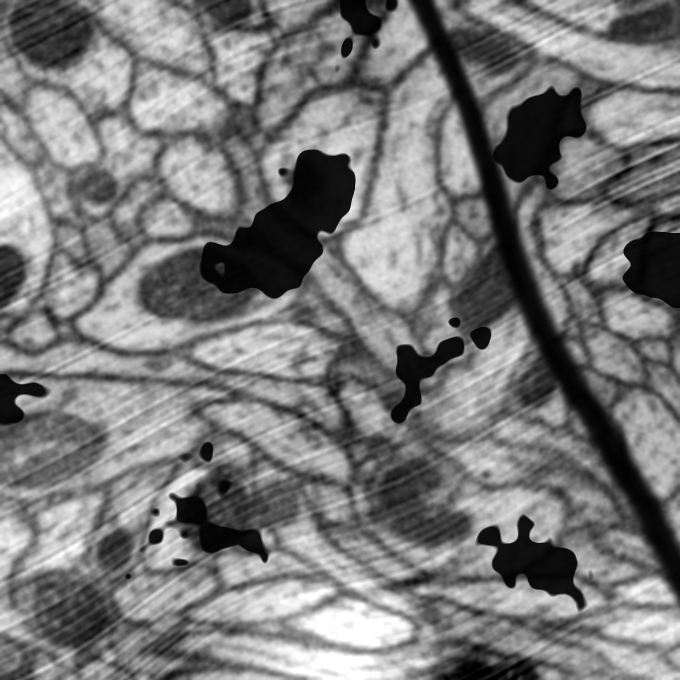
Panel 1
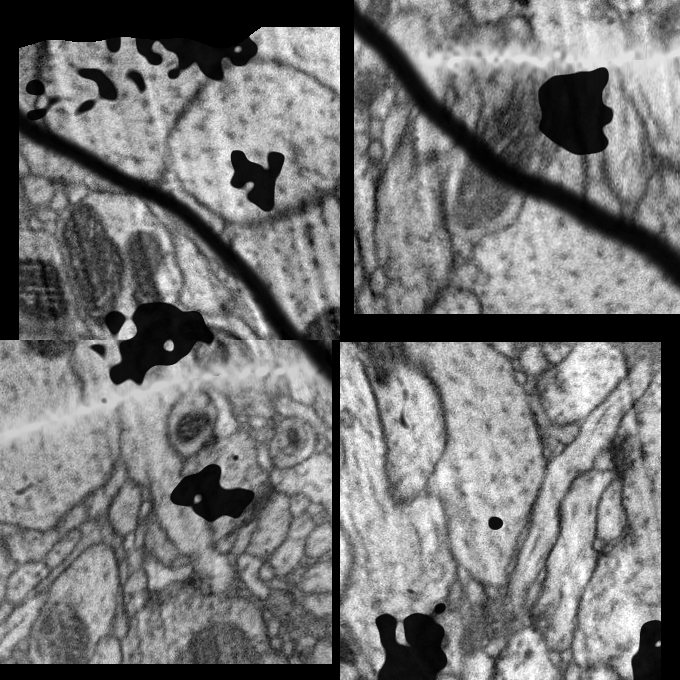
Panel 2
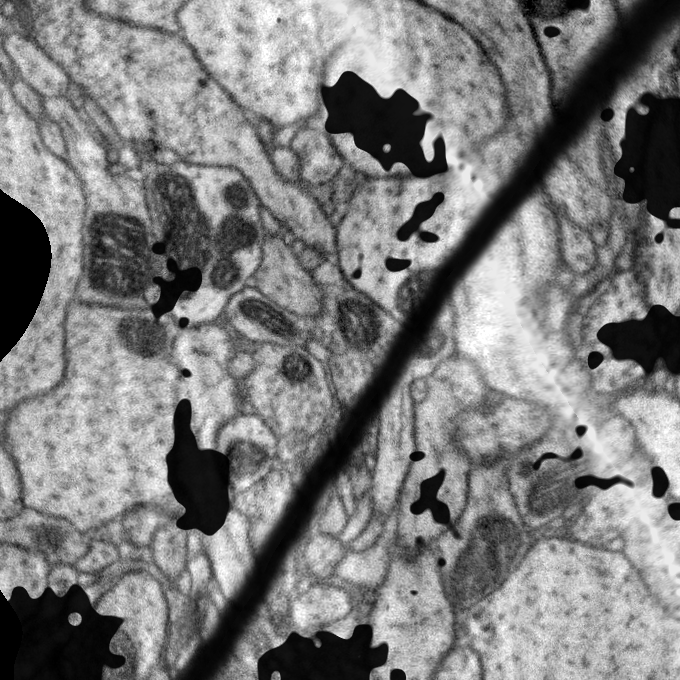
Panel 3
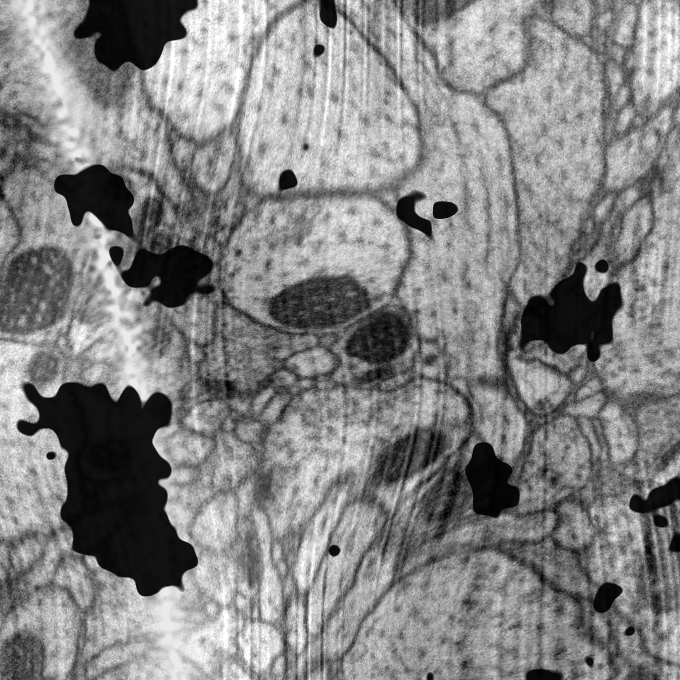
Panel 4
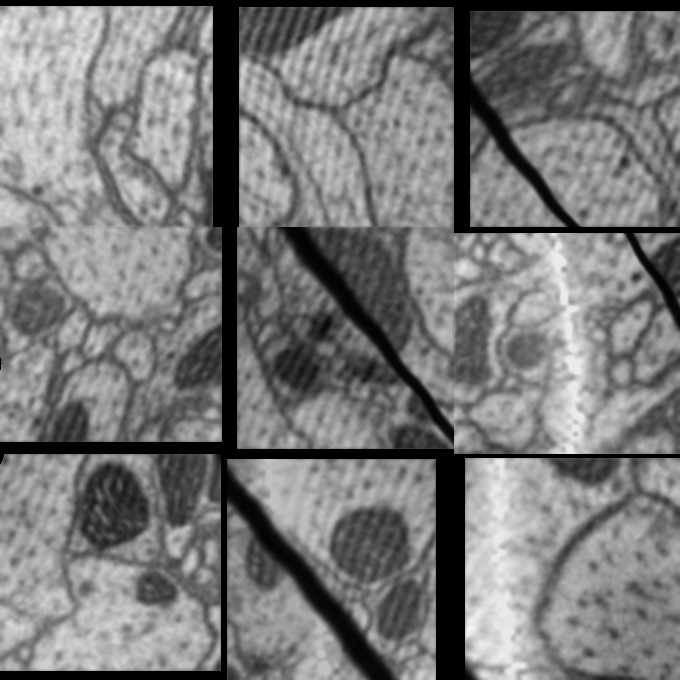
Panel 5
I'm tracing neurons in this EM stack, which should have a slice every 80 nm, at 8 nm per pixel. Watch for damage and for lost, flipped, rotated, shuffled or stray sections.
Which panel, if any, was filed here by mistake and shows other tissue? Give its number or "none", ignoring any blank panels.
1

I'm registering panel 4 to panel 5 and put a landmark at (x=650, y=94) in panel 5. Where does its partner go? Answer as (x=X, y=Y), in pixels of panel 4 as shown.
(x=547, y=526)

